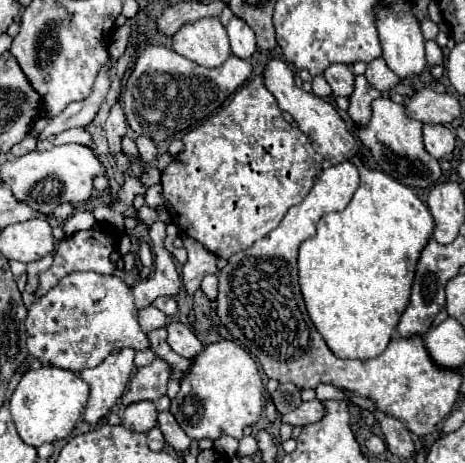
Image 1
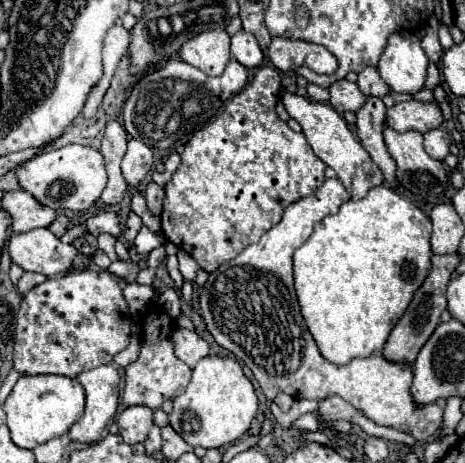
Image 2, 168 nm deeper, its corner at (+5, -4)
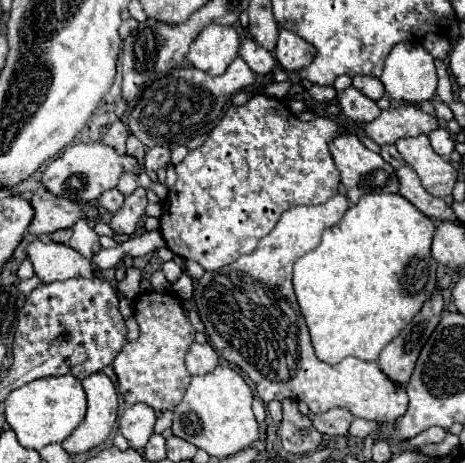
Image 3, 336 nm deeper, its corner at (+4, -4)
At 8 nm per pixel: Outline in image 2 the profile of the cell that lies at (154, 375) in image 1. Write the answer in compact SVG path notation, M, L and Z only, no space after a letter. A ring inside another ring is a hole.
M152 306L150 312L144 318L144 344L140 348L140 356L134 364L126 366L126 384L122 390L122 404L134 406L142 404L152 410L160 408L166 398L180 396L188 382L190 382L190 366L186 366L182 360L174 356L174 348L170 344L170 328L172 328L170 316L162 312L162 308Z

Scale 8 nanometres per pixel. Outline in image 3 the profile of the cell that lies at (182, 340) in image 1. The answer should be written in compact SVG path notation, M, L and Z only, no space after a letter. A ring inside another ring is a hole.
M193 342L187 356L185 356L185 364L187 370L197 376L197 374L209 374L217 368L219 364L219 354L215 352L215 348L211 344L199 344Z

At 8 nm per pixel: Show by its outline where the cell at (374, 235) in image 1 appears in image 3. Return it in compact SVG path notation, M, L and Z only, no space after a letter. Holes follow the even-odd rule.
M365 194L343 220L323 232L321 244L293 266L293 287L319 360L337 364L347 356L375 362L405 324L437 290L437 262L431 258L435 224L399 194Z

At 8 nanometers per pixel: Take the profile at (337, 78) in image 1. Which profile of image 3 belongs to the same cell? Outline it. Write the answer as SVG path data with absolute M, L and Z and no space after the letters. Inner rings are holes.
M347 88L345 92L337 94L337 102L341 112L351 118L353 122L361 122L367 124L371 120L375 120L381 114L381 108L377 106L375 100L363 96L359 90L355 88Z

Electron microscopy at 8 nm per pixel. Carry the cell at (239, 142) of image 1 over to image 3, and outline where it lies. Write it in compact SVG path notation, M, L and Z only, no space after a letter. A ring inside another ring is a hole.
M255 94L247 104L231 106L223 116L223 120L209 132L207 140L199 148L191 150L183 158L183 162L175 166L177 182L169 190L167 204L163 204L161 228L159 228L161 236L173 254L185 260L195 260L205 270L219 270L225 264L235 262L239 256L251 254L257 248L259 240L273 230L279 216L287 208L299 204L305 206L323 204L337 194L341 178L329 152L329 142L337 138L341 132L357 134L359 130L363 130L373 142L383 146L383 144L395 144L397 140L407 136L429 134L435 128L439 128L437 118L425 114L419 106L411 104L385 110L373 122L355 126L349 122L339 124L339 120L327 116L319 116L311 122L301 122L281 100L265 94Z

